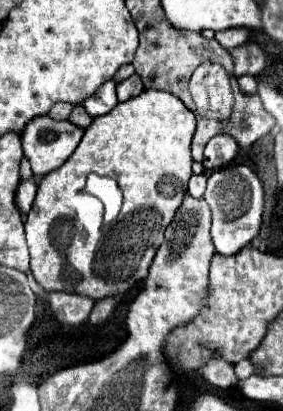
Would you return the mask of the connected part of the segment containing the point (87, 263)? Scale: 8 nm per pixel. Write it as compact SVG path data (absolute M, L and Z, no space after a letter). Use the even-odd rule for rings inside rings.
M153 89L144 90L139 96L117 104L109 114L99 116L91 122L75 154L59 170L53 170L41 180L33 208L27 214L25 236L31 252L31 272L45 292L57 290L57 292L83 294L83 296L91 296L93 300L101 300L105 296L125 294L147 276L153 256L163 242L163 232L171 224L187 192L187 182L193 174L191 155L193 134L195 134L195 114L175 94ZM91 172L117 180L123 192L123 208L113 226L101 228L101 238L97 244L89 240L83 244L81 238L71 238L69 212L71 210L77 212L77 204L75 204L77 192L85 188L87 174Z

